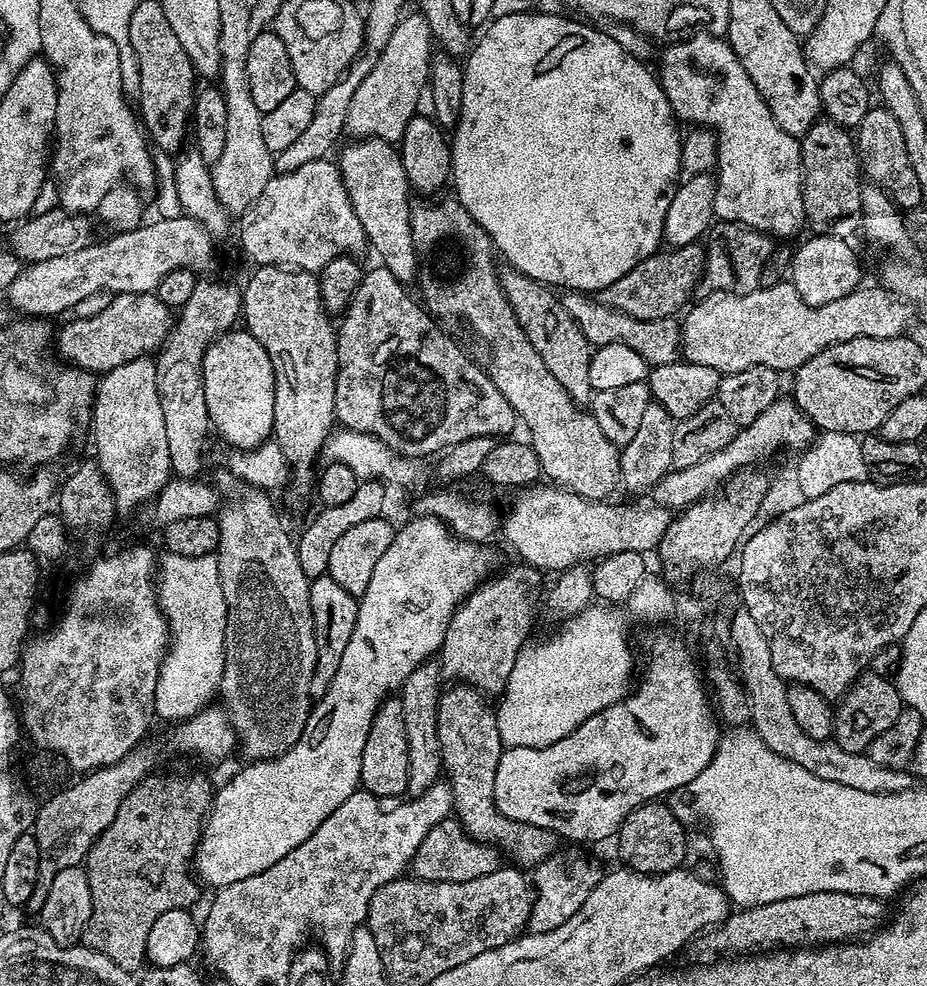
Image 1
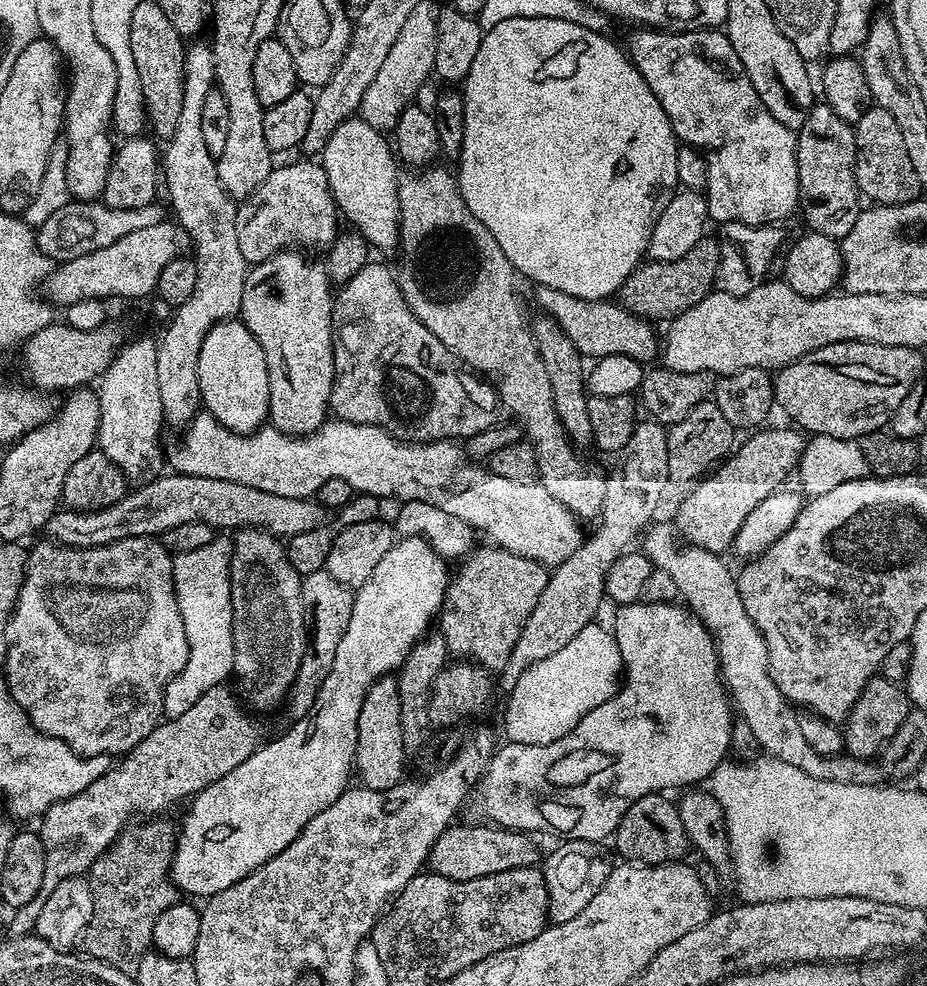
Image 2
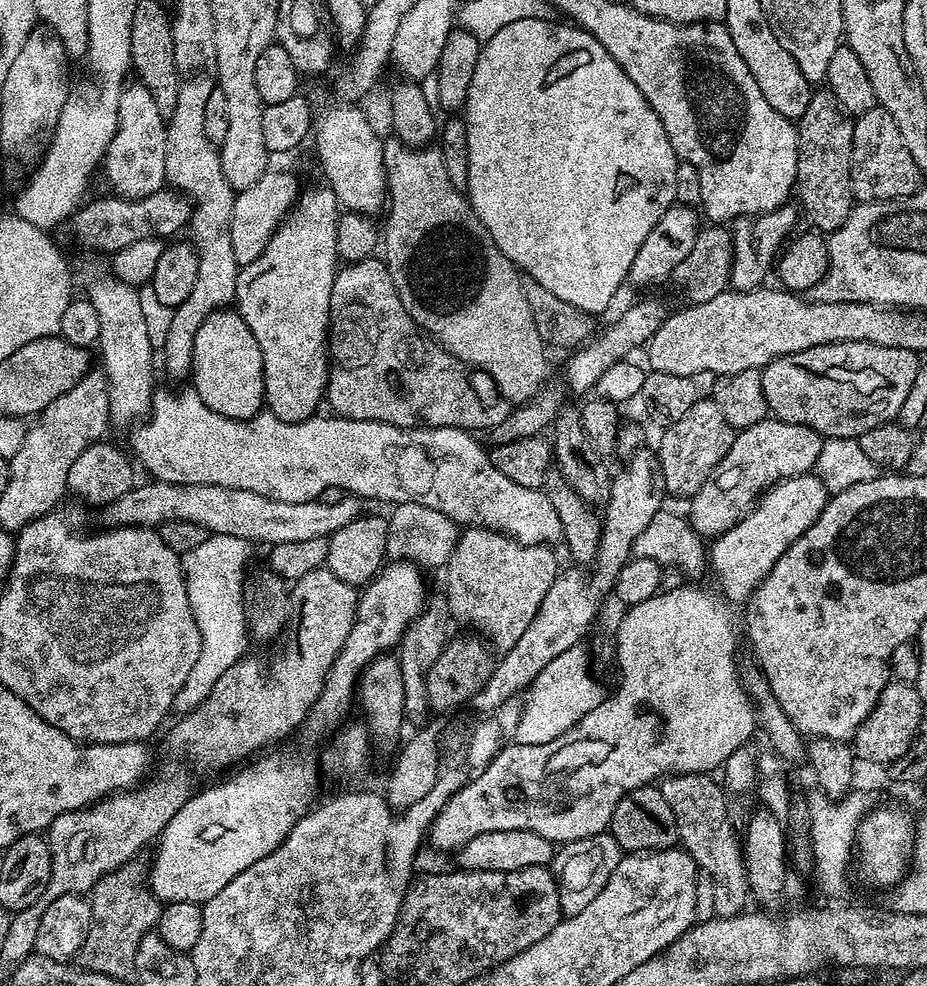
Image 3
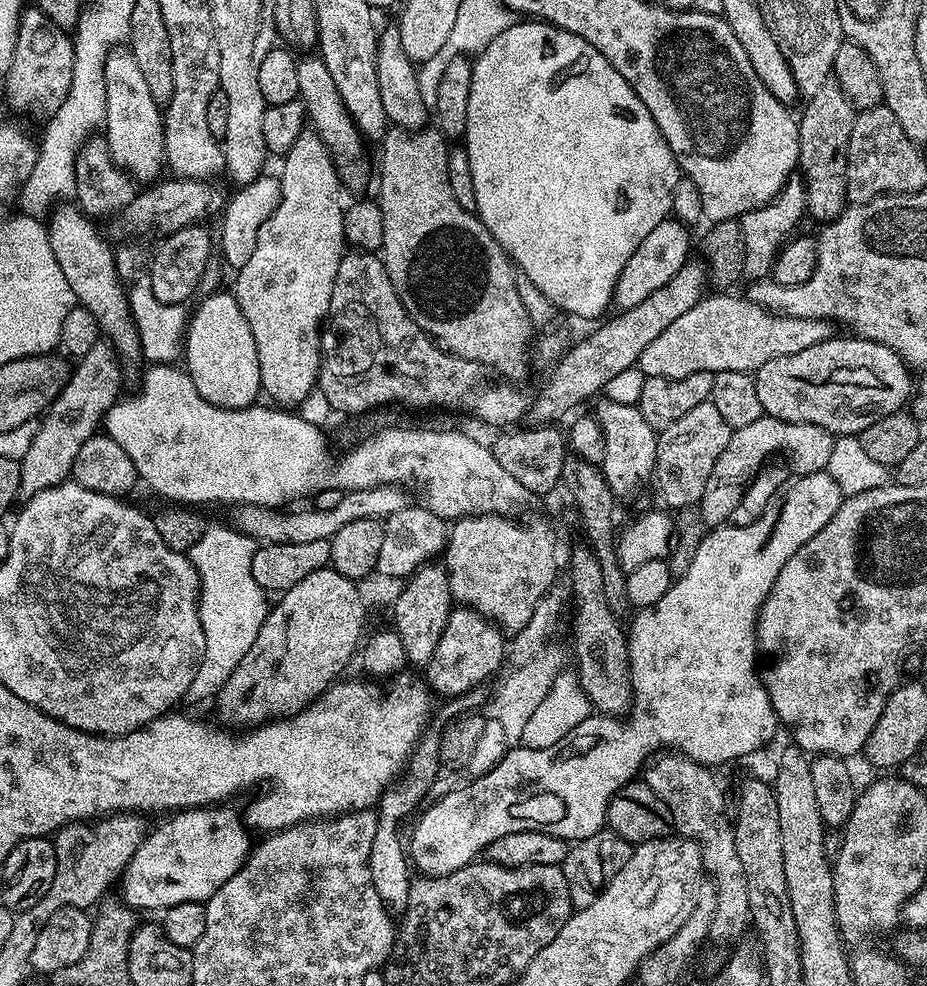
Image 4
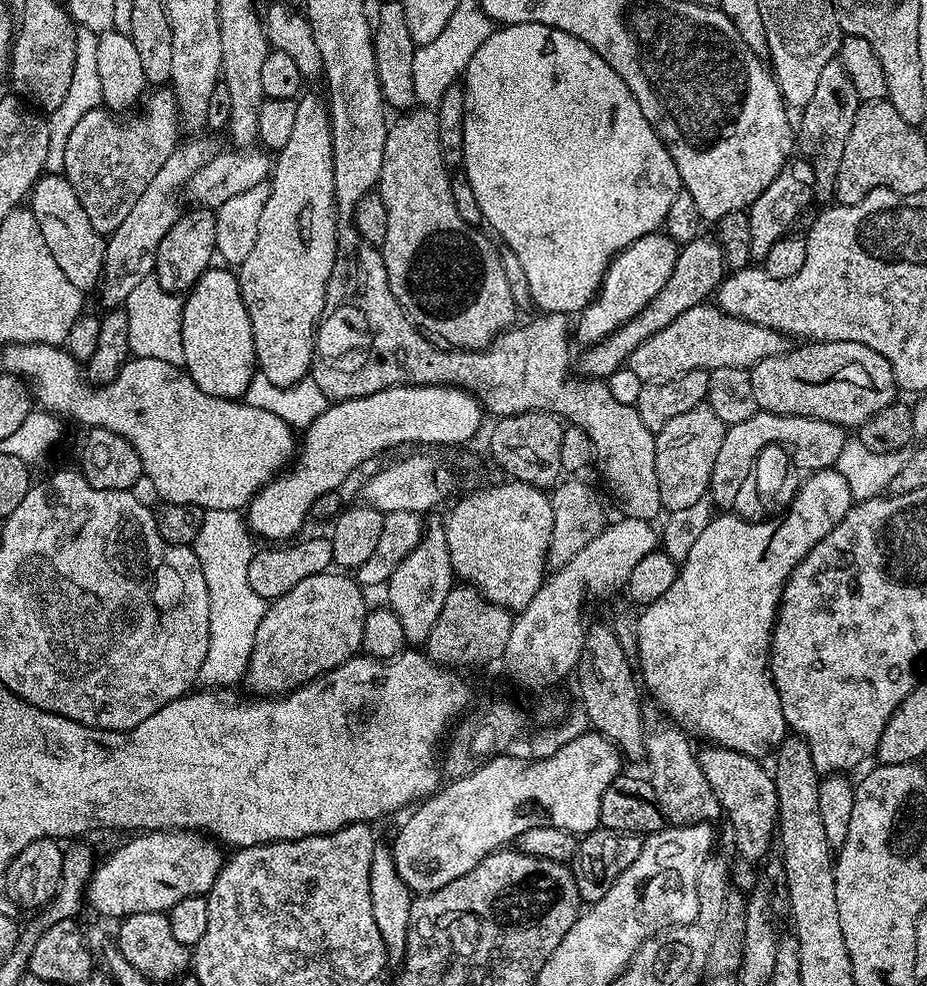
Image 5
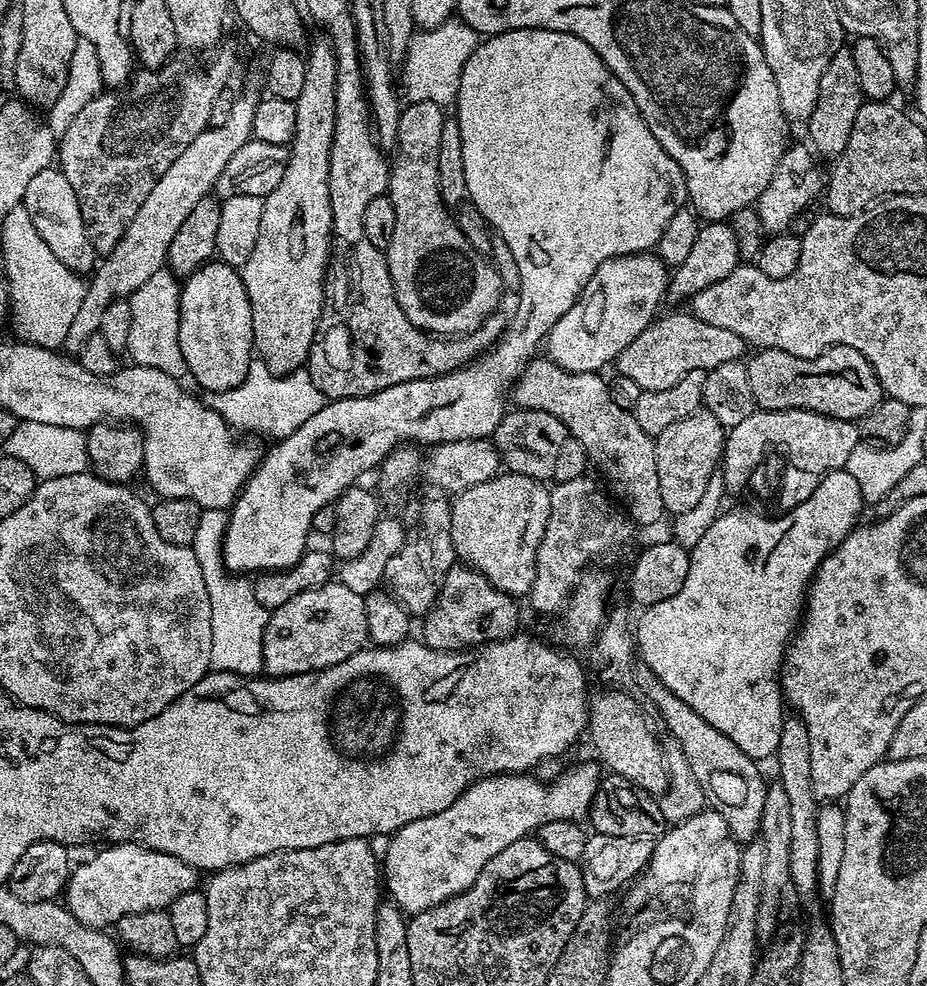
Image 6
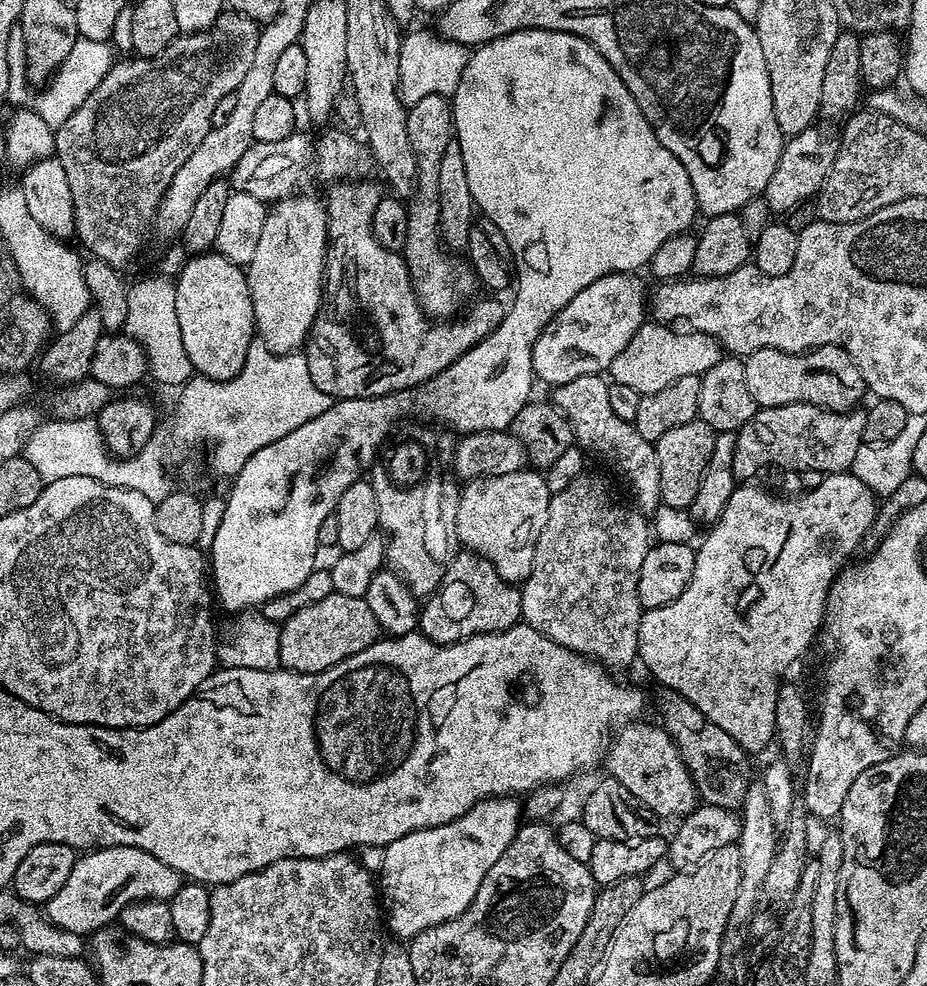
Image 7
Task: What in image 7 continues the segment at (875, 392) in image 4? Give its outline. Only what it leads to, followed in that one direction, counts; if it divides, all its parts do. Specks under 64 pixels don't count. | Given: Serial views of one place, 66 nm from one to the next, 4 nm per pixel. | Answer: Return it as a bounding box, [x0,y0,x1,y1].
[743,346,866,412]

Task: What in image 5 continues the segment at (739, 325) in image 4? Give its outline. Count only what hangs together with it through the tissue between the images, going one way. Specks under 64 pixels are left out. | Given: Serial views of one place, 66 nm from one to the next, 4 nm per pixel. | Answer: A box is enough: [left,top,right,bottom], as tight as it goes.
[626,302,786,384]

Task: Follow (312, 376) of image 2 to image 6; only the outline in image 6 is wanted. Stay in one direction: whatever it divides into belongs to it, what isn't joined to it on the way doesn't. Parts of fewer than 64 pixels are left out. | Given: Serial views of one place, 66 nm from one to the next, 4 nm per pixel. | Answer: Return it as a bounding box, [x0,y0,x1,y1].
[242,38,338,376]

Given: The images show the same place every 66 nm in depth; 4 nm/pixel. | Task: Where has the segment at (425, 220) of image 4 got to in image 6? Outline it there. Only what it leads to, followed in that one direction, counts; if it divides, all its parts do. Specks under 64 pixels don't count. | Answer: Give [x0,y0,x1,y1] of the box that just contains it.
[386,101,501,338]

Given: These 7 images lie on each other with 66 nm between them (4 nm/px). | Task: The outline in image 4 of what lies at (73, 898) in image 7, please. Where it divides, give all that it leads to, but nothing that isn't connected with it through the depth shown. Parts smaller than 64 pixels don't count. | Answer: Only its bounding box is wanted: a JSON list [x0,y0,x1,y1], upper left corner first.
[118,806,250,910]

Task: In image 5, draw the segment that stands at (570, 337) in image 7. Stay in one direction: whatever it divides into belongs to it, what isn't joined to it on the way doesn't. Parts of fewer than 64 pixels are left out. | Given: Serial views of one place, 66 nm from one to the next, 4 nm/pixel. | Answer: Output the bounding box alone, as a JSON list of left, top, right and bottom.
[574,230,677,346]

